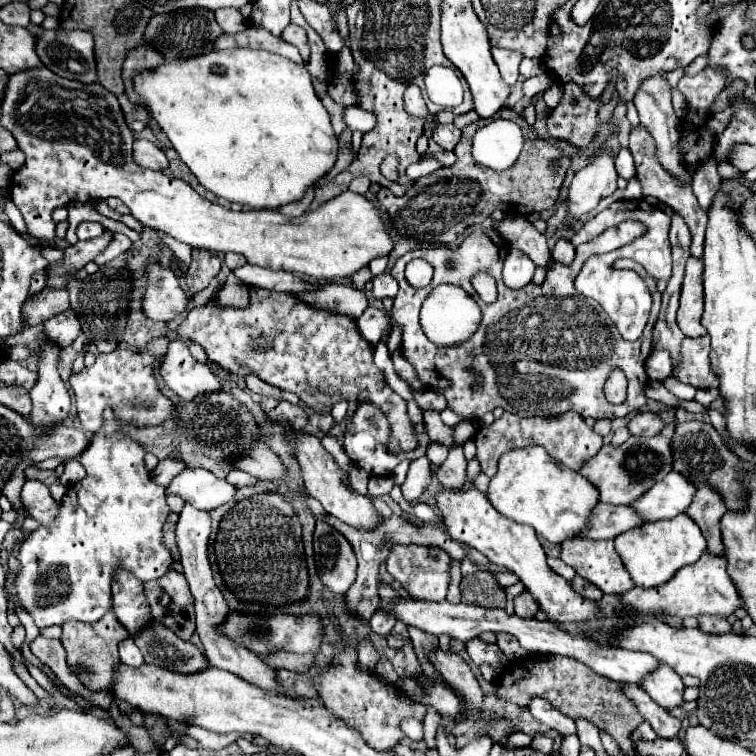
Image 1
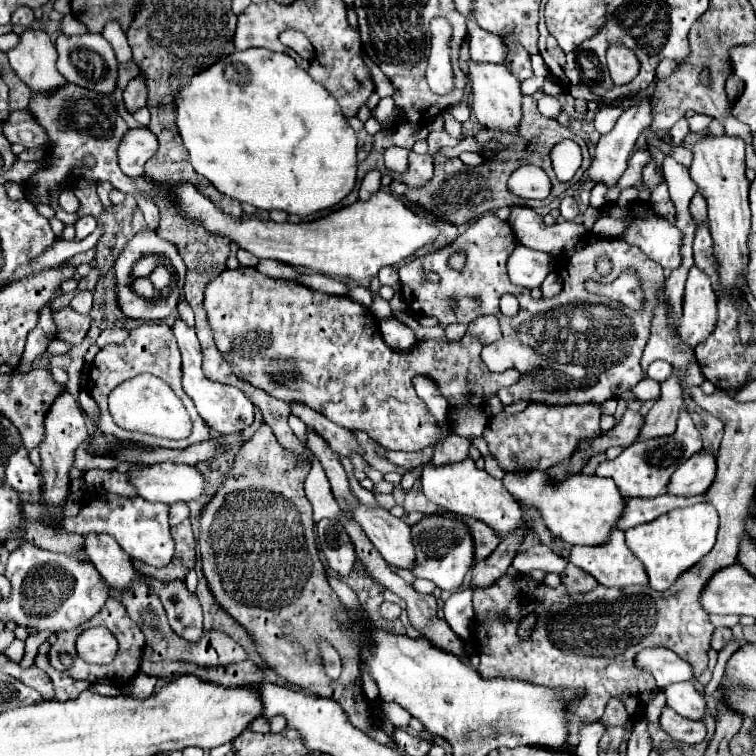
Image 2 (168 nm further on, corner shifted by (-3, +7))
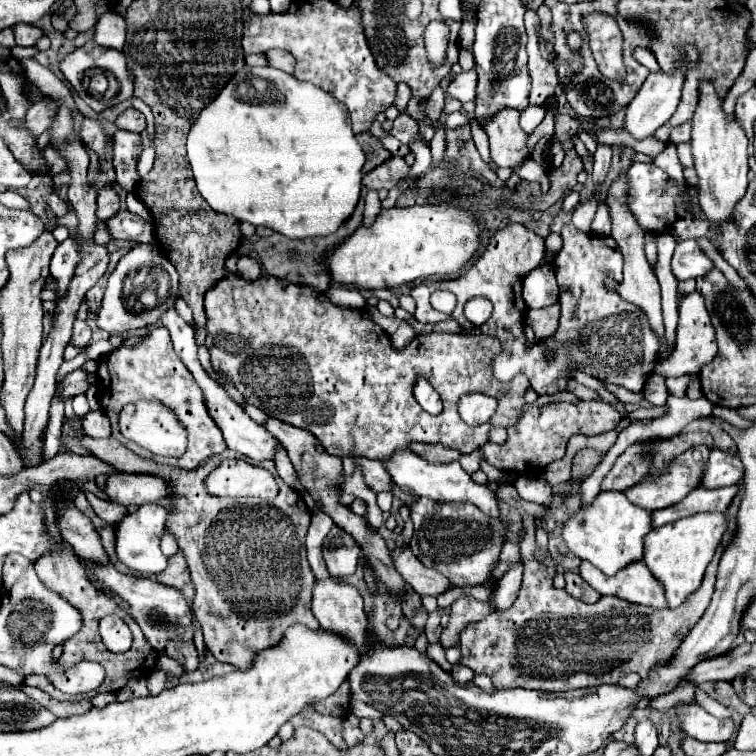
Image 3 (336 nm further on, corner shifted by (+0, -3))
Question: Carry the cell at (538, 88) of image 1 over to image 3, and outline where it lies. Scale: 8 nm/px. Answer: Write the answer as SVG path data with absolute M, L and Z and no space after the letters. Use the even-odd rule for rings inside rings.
M526 106L520 114L520 126L530 134L546 116L546 110L542 106Z

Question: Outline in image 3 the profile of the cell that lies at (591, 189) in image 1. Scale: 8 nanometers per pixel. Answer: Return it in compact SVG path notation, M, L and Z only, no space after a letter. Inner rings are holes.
M688 48L686 58L682 58L682 64L680 64L672 74L652 72L652 74L646 78L646 82L644 82L644 86L640 88L640 92L636 94L636 98L628 104L626 116L624 116L624 130L626 130L632 138L636 138L636 140L648 138L648 136L654 134L654 130L656 130L658 126L666 124L666 122L672 118L672 114L674 114L674 110L676 110L678 102L680 102L680 90L682 90L682 82L684 82L684 74L682 74L682 72L684 72L684 70L688 68L688 64L694 62L696 58L698 58L698 56L696 56L696 50L694 50L694 48Z

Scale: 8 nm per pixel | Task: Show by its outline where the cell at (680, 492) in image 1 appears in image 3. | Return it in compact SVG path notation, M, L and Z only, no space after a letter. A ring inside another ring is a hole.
M712 450L710 458L704 462L702 480L698 488L714 490L722 486L732 486L742 478L742 462L734 454L726 454L722 450Z

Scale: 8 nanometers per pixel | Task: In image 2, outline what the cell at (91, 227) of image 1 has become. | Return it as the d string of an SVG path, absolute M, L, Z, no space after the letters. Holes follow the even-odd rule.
M83 216L83 218L75 224L75 240L87 238L95 228L97 228L97 220L95 220L93 216Z

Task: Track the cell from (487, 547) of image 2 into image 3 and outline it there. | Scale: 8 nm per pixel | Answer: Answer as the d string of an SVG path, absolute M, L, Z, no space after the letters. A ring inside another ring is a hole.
M504 540L502 552L500 552L500 558L498 558L498 564L496 564L496 568L494 568L494 576L500 580L502 574L504 574L514 562L520 562L518 544L514 544L512 540Z

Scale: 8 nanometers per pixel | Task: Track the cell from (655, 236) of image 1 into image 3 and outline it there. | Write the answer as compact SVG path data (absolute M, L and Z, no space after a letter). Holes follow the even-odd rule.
M694 240L678 242L674 256L672 256L672 274L676 280L688 280L698 278L706 274L714 264L710 258L700 250L700 246Z

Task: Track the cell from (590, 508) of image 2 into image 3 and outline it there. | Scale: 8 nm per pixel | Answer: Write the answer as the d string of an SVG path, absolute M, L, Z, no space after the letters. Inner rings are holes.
M600 492L592 504L580 506L562 526L562 540L570 552L592 562L604 574L614 576L622 566L640 560L644 550L644 534L652 530L650 512L634 506L622 492Z

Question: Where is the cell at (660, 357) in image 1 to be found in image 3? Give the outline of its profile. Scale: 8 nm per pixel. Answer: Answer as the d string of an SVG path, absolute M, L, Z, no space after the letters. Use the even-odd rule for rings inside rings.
M650 374L648 380L646 380L646 386L644 386L644 394L646 394L646 400L654 406L662 406L666 404L668 400L668 388L664 384L664 376L660 374Z

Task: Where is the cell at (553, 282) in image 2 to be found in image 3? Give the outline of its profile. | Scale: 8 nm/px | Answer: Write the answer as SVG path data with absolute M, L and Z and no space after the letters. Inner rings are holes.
M556 302L552 306L546 306L542 310L534 310L532 314L526 314L526 320L532 324L536 338L544 340L554 334L556 326L558 326L558 316L560 316L560 304Z

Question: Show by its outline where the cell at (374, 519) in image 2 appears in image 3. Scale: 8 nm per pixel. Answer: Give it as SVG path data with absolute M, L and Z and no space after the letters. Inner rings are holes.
M396 546L390 550L390 558L394 562L396 572L406 580L406 584L410 584L410 588L414 592L418 592L420 596L436 596L444 590L450 588L450 584L446 582L446 578L442 578L442 574L438 574L436 570L426 568L410 550L410 546Z

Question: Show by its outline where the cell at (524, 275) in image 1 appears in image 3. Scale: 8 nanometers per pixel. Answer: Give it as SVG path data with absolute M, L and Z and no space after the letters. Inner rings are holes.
M550 264L536 266L524 276L522 296L528 308L544 308L558 300L558 284Z

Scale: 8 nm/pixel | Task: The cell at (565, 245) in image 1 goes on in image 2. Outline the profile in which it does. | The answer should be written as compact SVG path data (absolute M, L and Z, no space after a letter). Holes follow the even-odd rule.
M521 206L513 208L509 222L521 244L533 250L547 252L551 256L559 256L561 252L573 248L587 234L583 224L569 220L545 226L541 216L537 216L531 208L521 208Z

